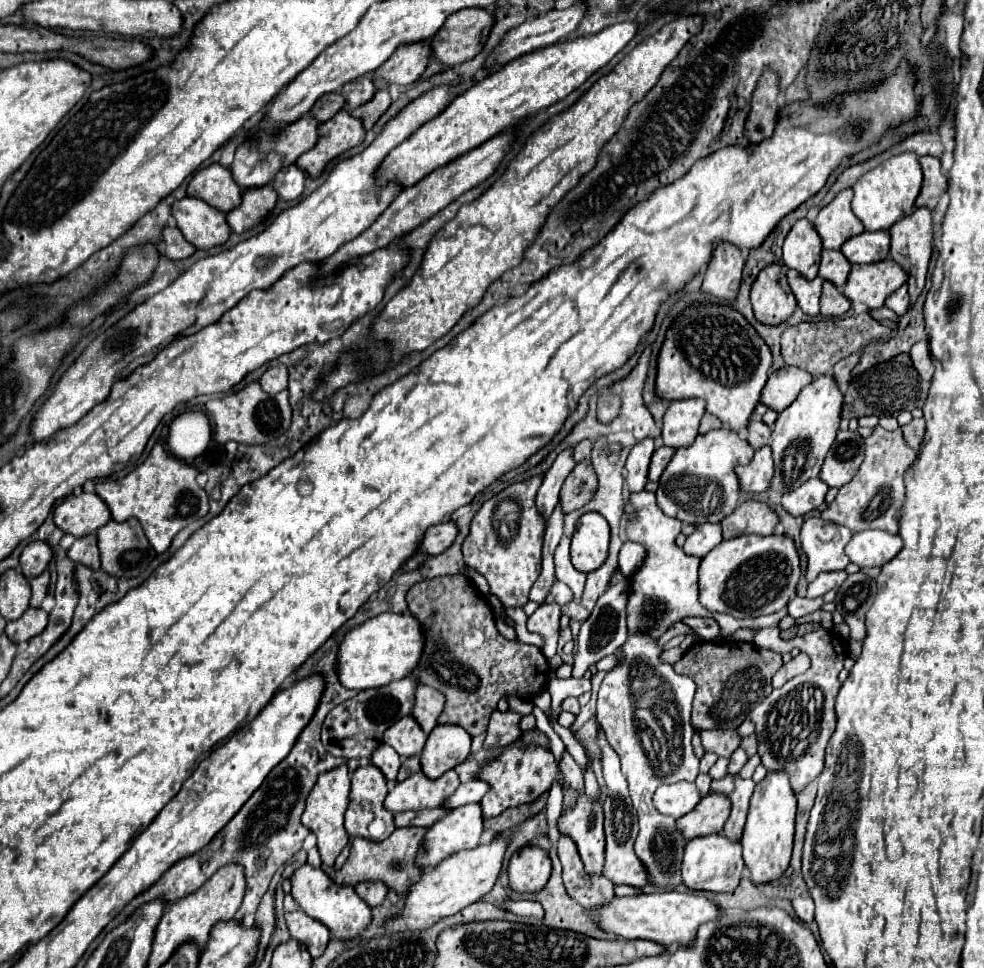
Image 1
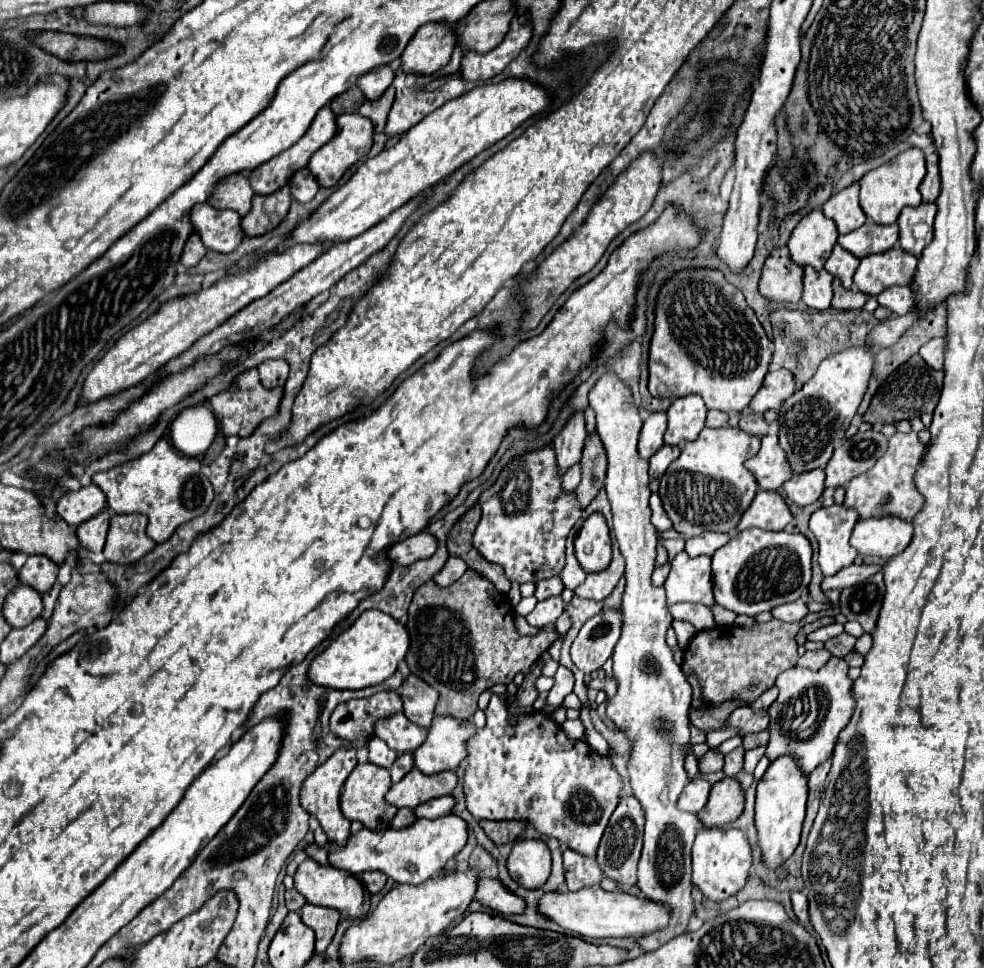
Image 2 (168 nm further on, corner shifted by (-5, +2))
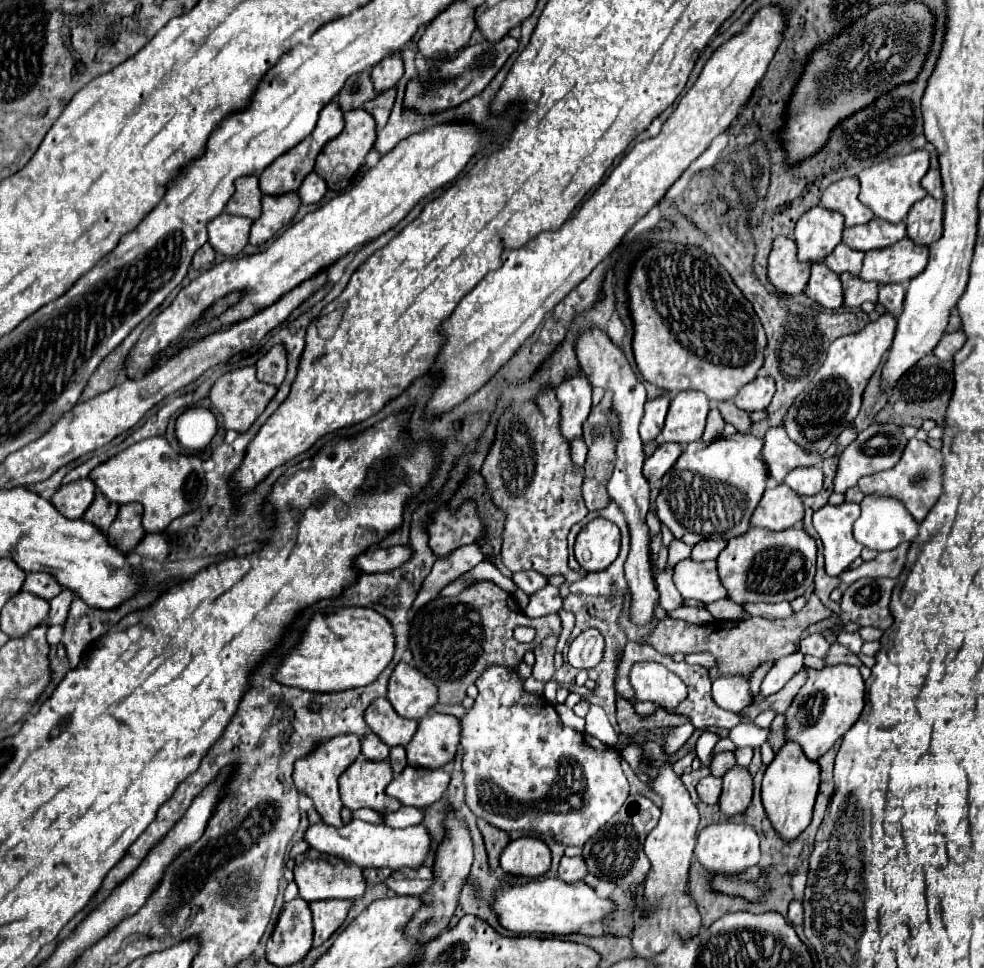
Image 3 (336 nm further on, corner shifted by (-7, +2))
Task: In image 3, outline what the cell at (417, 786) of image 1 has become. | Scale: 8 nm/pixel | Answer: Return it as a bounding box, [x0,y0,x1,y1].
[386,766,450,808]

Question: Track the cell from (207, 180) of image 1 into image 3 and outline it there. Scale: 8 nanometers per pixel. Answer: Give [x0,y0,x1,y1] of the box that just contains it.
[226,176,262,220]

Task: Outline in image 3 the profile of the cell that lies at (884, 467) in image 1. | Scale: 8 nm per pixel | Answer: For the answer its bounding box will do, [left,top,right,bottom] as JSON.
[858,438,942,522]

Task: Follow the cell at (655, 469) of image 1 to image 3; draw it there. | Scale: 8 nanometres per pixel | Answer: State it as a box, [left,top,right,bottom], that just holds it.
[644,444,682,484]

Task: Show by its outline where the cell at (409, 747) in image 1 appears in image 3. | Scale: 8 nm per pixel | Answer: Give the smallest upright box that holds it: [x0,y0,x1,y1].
[364,698,418,746]

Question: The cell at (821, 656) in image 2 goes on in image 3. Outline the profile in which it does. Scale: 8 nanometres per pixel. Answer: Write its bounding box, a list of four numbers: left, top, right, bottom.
[822,644,862,666]

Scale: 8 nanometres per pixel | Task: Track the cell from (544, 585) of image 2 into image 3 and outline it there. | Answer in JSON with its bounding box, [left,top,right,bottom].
[512,572,548,596]

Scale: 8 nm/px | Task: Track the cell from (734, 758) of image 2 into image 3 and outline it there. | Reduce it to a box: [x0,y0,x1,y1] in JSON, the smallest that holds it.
[710,752,736,778]

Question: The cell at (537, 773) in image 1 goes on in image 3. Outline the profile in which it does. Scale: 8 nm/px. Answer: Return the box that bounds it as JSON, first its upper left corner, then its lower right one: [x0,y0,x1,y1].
[460,666,628,848]

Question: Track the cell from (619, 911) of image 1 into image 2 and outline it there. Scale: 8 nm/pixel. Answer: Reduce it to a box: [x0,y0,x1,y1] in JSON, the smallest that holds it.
[538,886,668,938]

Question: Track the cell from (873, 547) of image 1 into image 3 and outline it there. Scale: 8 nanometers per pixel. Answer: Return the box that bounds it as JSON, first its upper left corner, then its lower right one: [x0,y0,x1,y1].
[854,496,918,552]

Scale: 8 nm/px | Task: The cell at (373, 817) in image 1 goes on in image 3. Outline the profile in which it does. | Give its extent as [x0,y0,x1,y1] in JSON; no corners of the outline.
[340,756,402,814]

